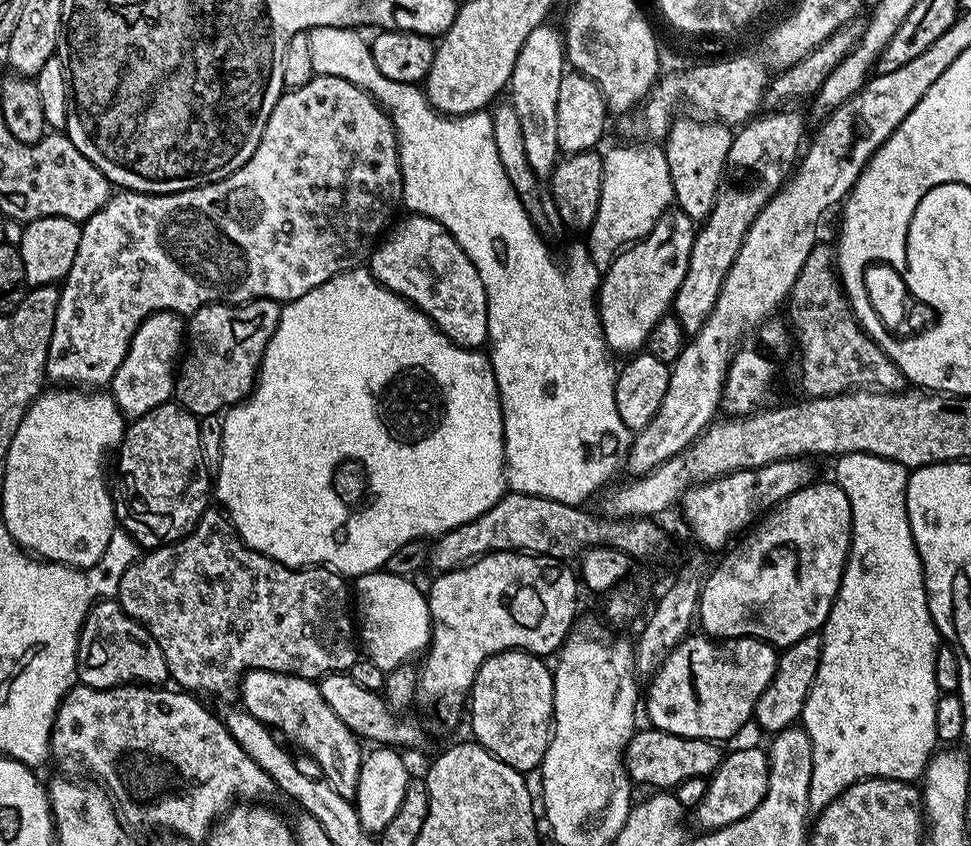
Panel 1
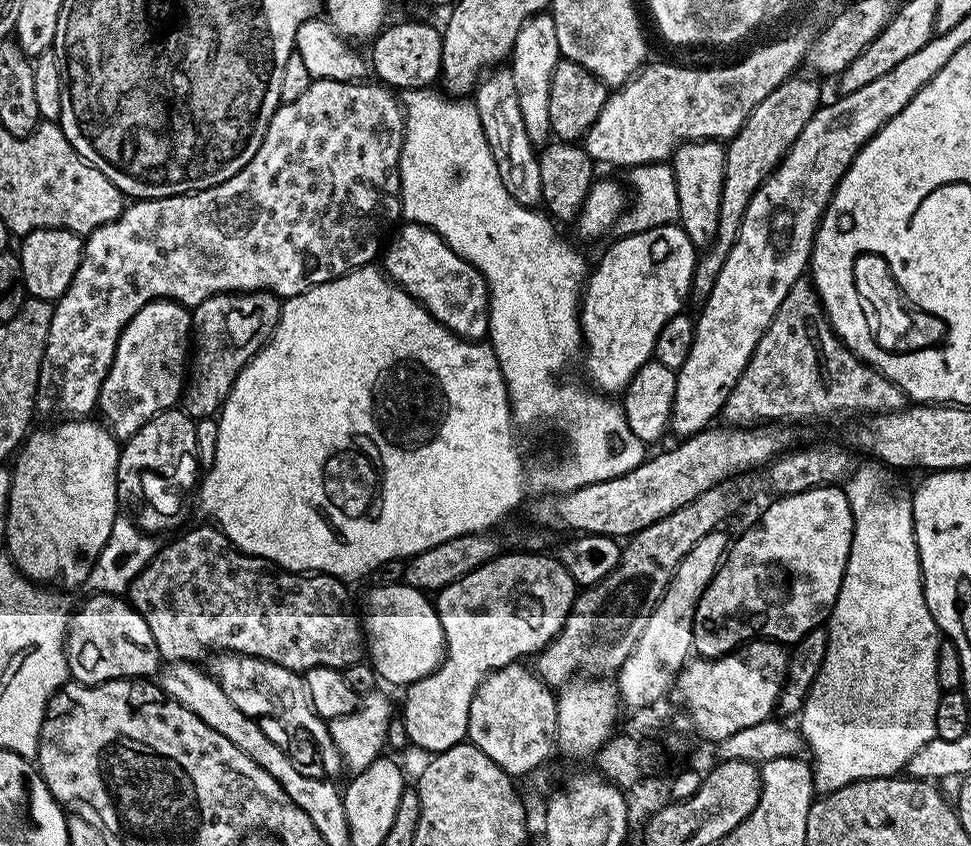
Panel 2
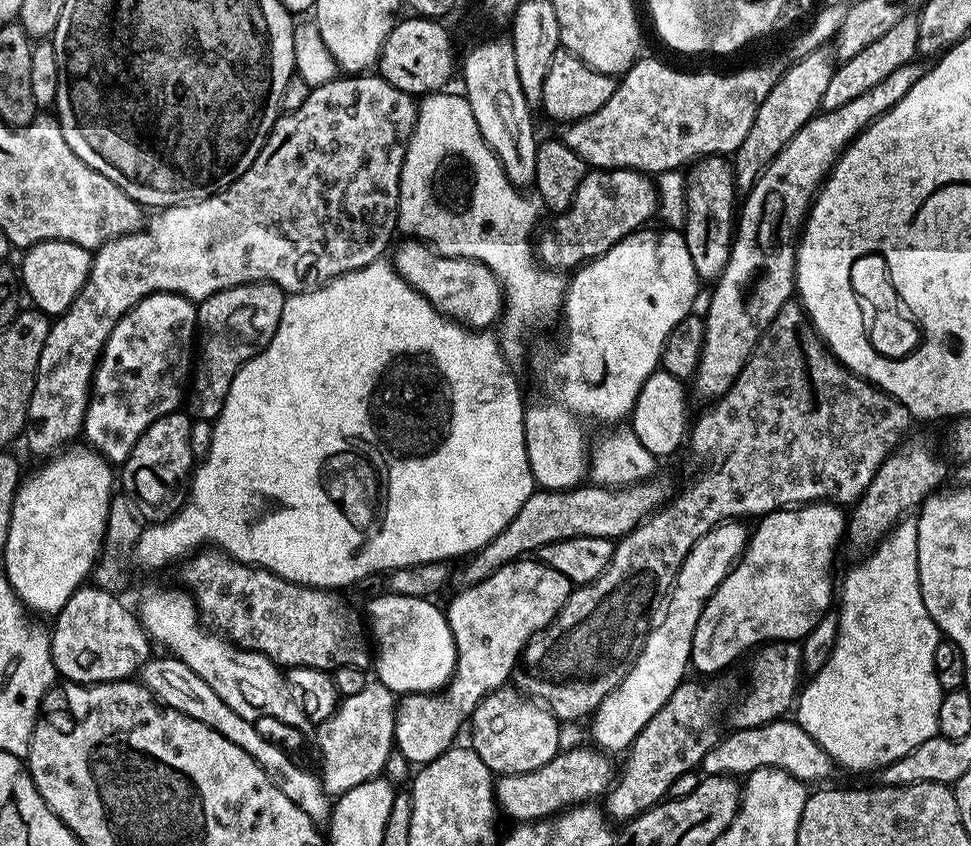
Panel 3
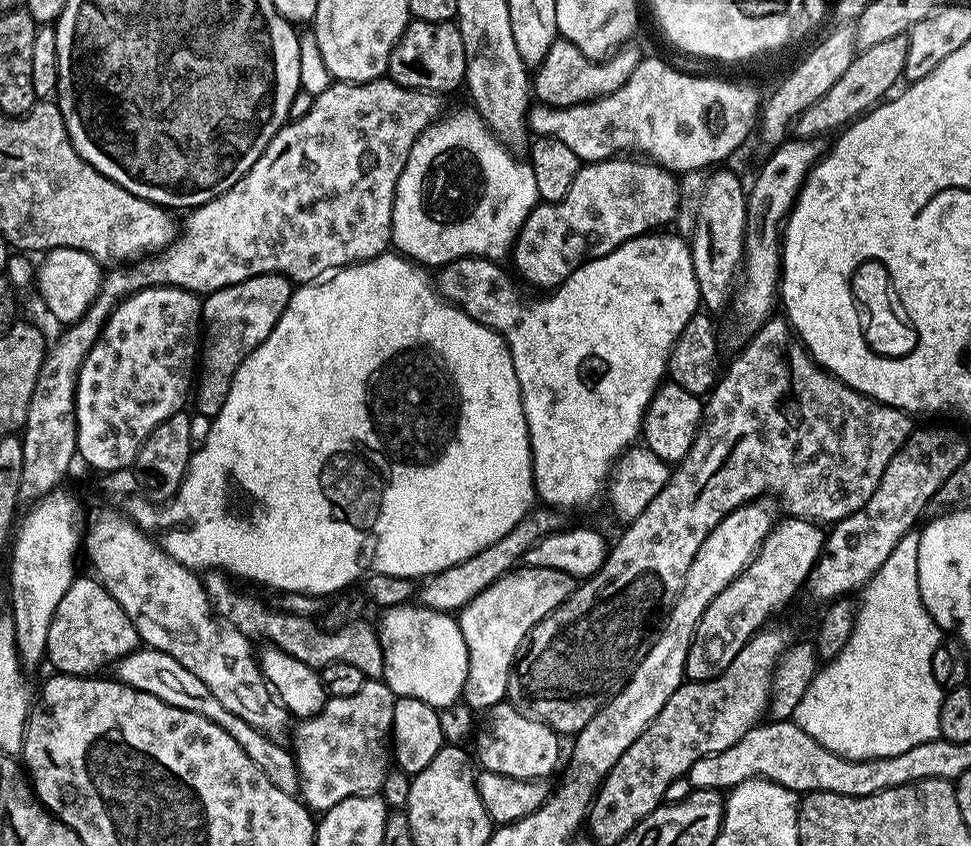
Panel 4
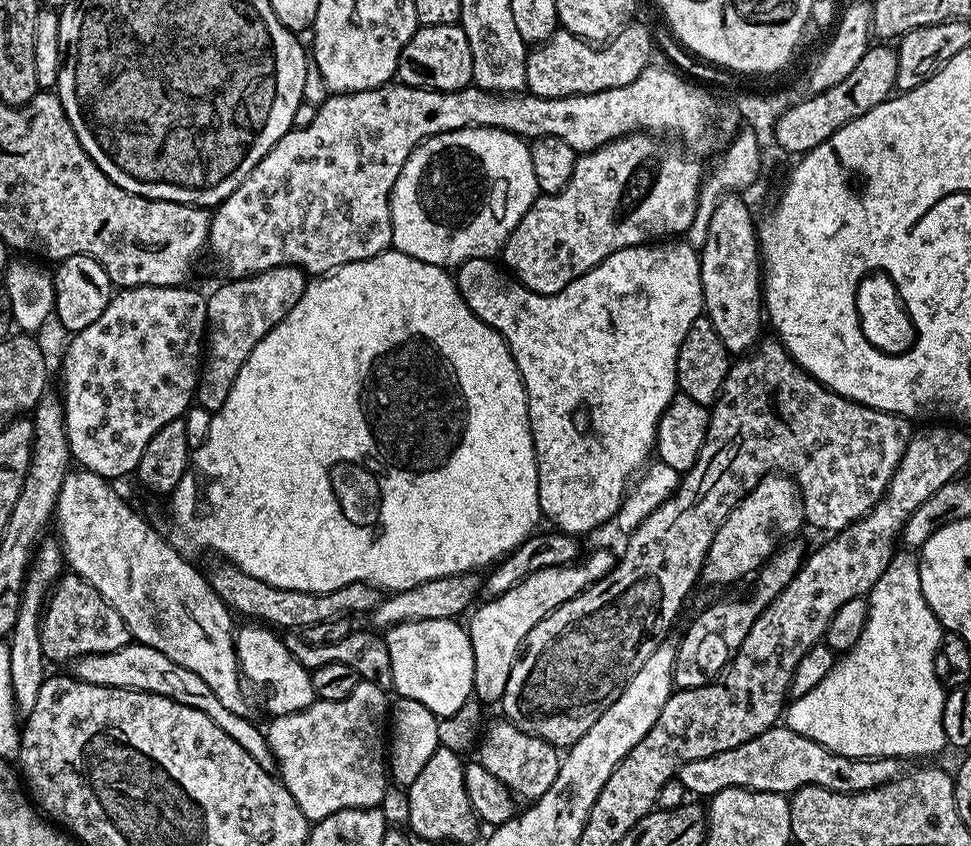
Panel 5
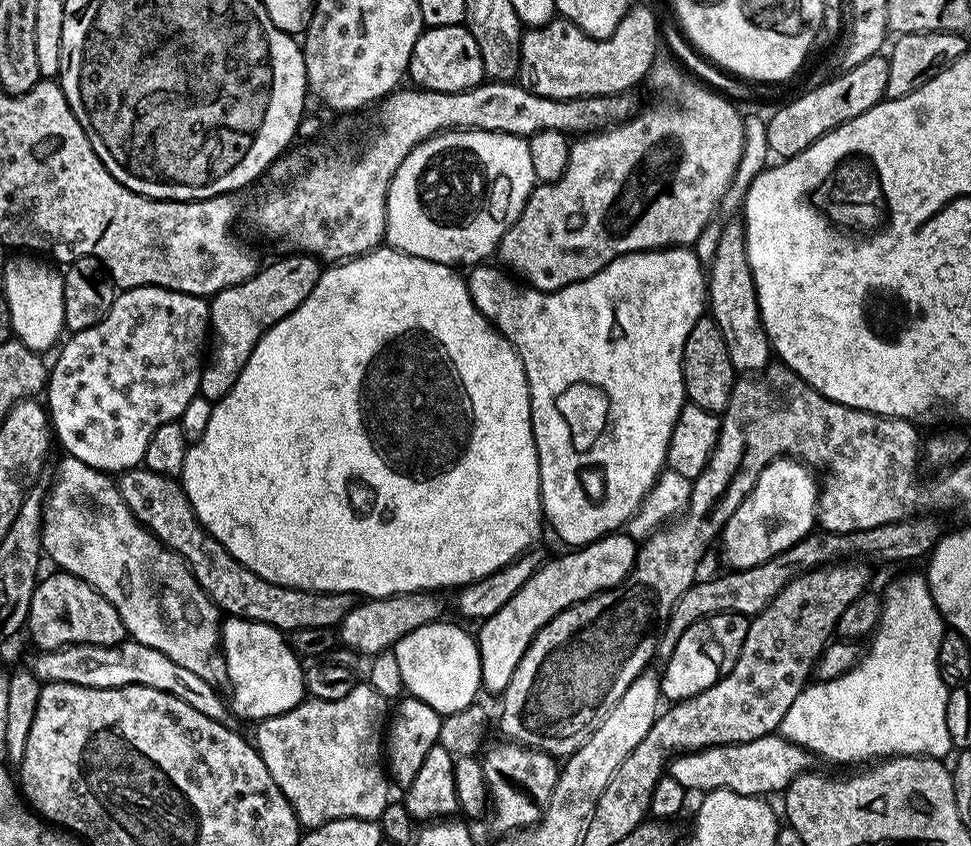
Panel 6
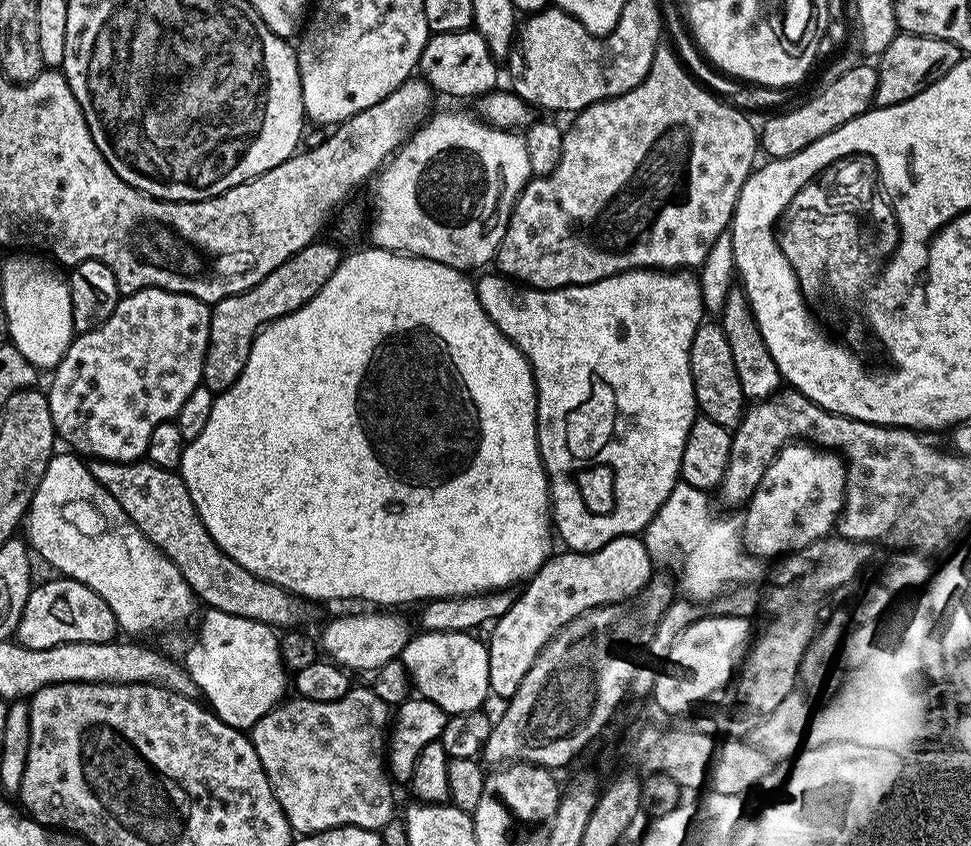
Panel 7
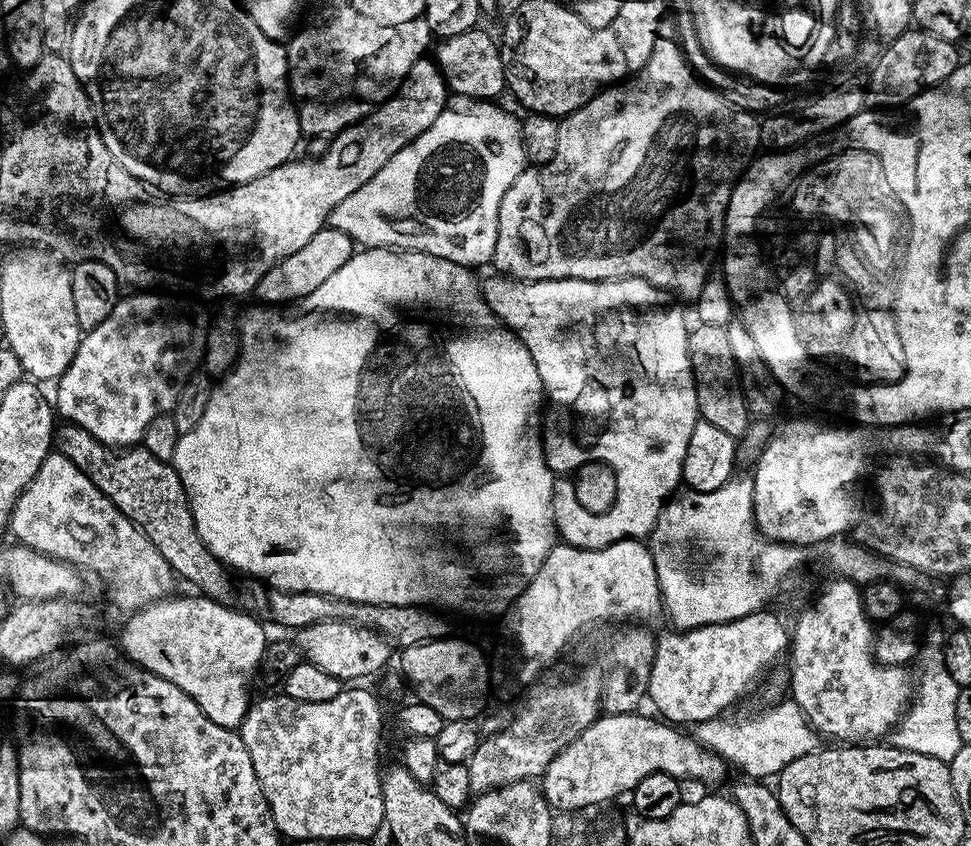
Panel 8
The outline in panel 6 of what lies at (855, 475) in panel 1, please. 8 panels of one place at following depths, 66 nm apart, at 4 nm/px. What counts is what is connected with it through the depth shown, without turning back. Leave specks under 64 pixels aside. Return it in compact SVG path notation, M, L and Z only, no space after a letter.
M908 572L905 576L900 576L897 580L892 580L888 584L888 589L883 589L882 592L882 614L880 615L880 624L877 625L876 631L872 633L870 637L870 643L872 645L869 646L868 652L866 651L861 655L860 659L856 661L856 664L853 668L850 669L846 674L842 674L838 678L834 678L833 680L821 680L819 682L809 683L803 690L798 694L798 698L794 698L794 703L790 705L790 710L786 710L786 718L782 718L782 722L780 723L778 732L779 735L786 737L790 742L794 742L798 746L802 746L803 748L807 748L809 752L815 754L817 757L825 756L828 760L833 760L836 764L852 764L855 760L868 760L864 762L872 762L877 758L891 758L894 756L934 756L937 758L947 757L947 752L951 753L953 751L952 739L950 738L950 730L946 730L946 702L948 701L948 690L949 687L945 684L944 679L940 677L940 667L938 666L938 646L942 642L942 638L944 637L946 631L946 621L943 616L941 616L939 610L936 609L936 603L934 602L934 598L932 597L932 591L930 590L930 586L928 585L928 577L927 575L921 574L920 576L916 572Z

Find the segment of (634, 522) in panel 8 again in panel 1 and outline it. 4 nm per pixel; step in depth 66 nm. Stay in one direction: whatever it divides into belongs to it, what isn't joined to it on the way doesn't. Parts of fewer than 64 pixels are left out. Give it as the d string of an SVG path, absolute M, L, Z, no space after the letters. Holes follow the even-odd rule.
M669 210L658 218L650 232L635 244L623 249L608 265L600 282L598 311L604 340L613 353L632 354L643 349L648 343L648 335L654 330L654 322L669 315L672 300L678 294L678 286L682 286L682 278L686 278L693 235L693 221L679 210ZM415 214L405 217L373 248L370 257L373 278L425 312L446 338L463 348L479 349L488 339L488 299L478 270L438 221Z

